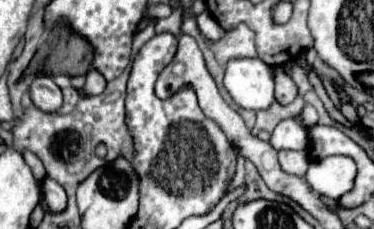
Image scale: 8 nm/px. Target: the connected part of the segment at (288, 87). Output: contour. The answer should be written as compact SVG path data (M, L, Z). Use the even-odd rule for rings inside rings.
M283 65L275 67L275 71L274 97L276 97L276 101L278 101L280 105L288 105L288 103L292 103L292 101L294 101L294 97L296 97L294 81L288 77L288 74L283 69Z

